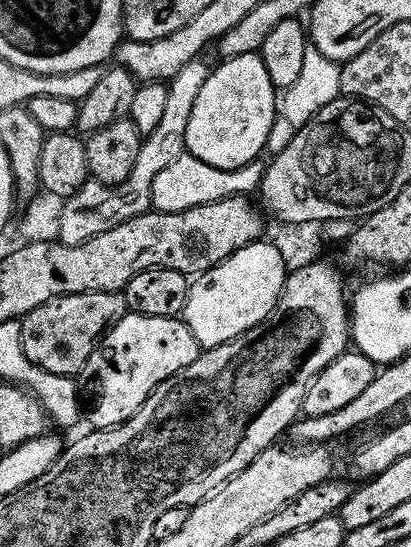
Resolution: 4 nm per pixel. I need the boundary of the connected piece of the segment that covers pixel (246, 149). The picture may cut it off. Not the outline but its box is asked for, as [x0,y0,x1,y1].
[185,53,279,170]

